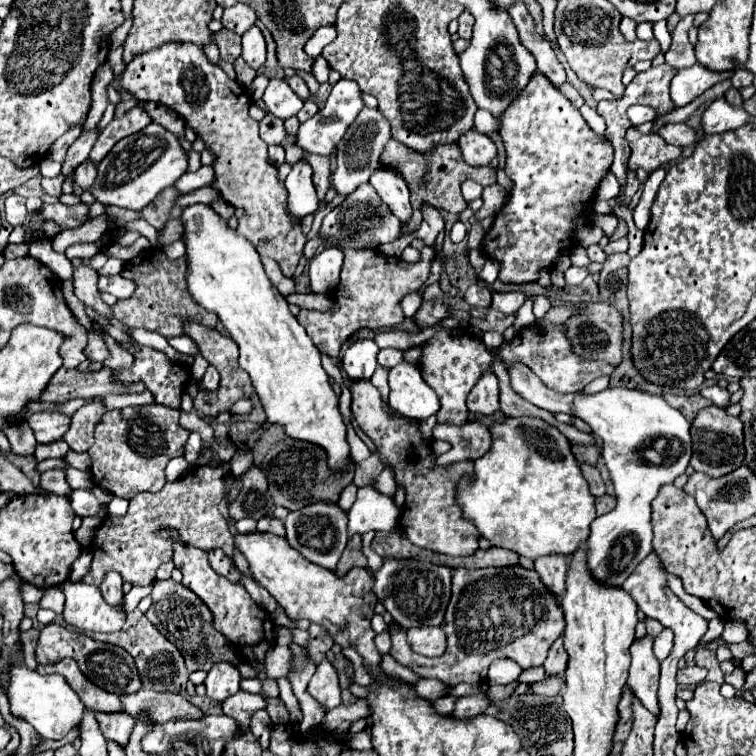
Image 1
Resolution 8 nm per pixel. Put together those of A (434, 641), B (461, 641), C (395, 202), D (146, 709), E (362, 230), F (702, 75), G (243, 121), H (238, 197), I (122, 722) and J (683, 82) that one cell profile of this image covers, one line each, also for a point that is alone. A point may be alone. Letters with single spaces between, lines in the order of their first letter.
A
B
C
D
E
F J
G H
I

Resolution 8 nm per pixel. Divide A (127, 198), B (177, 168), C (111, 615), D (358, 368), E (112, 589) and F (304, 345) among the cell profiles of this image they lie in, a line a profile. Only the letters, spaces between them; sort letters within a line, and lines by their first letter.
A B
C
D
E
F

